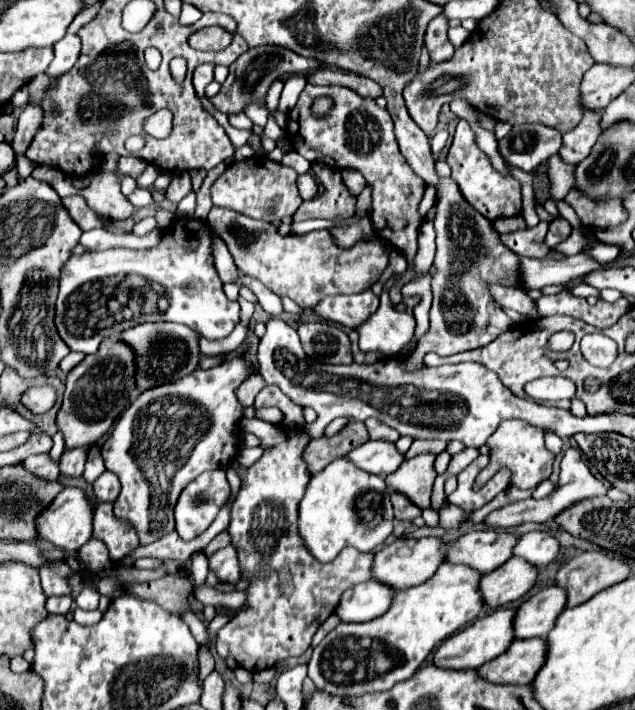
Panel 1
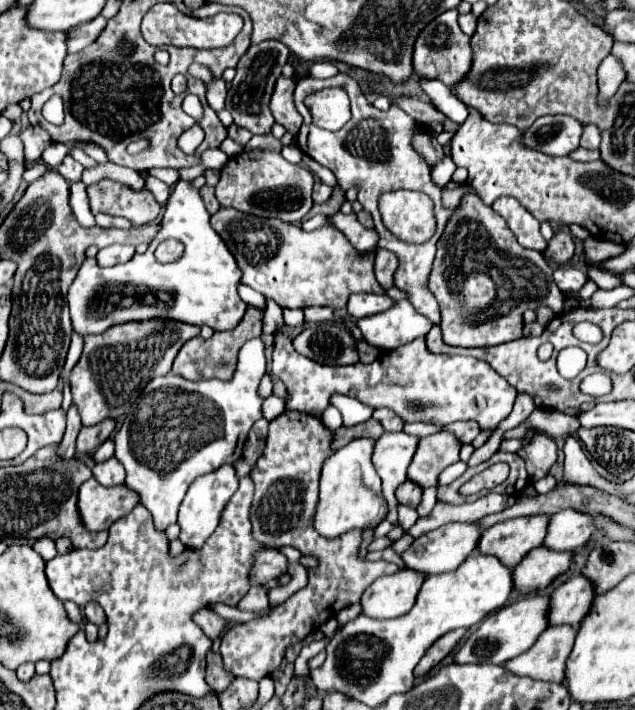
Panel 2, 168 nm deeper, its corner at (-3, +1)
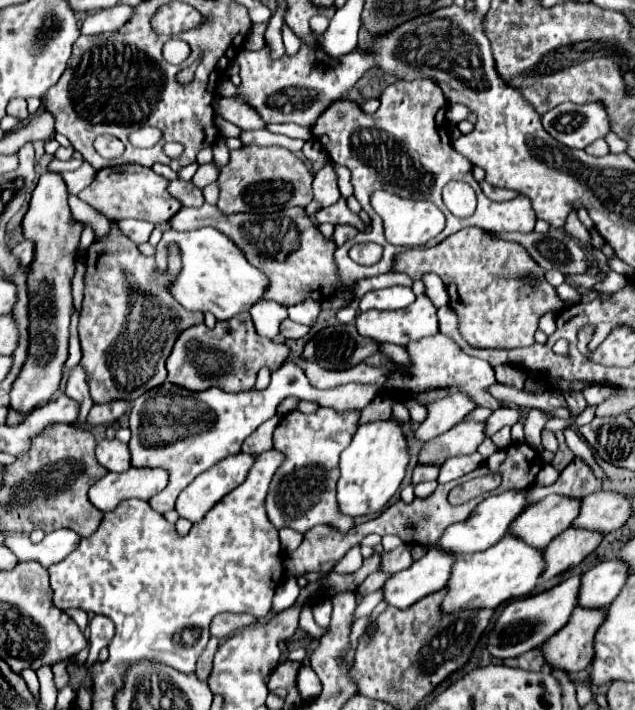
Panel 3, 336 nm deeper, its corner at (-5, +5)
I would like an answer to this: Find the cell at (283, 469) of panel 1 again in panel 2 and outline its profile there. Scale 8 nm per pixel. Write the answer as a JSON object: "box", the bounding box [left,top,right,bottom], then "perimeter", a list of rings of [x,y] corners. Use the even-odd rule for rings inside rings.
{"box":[220,410,400,680],"perimeter":[[[286,410],[270,422],[264,452],[250,472],[254,482],[254,500],[250,506],[252,536],[266,548],[280,550],[282,546],[292,546],[302,554],[316,558],[318,564],[308,570],[308,584],[292,594],[284,604],[270,608],[270,612],[262,618],[234,624],[222,636],[220,654],[224,658],[224,668],[234,676],[244,676],[250,680],[270,676],[278,670],[288,646],[302,642],[326,620],[334,618],[342,608],[356,604],[374,578],[400,570],[396,564],[386,560],[370,562],[362,558],[362,534],[358,530],[352,530],[336,540],[326,540],[312,528],[312,514],[318,502],[320,470],[324,460],[332,454],[330,438],[332,432],[324,428],[318,418],[304,412]]]}

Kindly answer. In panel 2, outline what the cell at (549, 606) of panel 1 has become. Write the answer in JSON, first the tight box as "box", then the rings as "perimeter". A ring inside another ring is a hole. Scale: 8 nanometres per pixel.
{"box":[546,576,594,628],"perimeter":[[[574,576],[566,580],[562,586],[554,588],[548,598],[550,598],[548,616],[546,616],[550,622],[548,626],[568,624],[576,628],[582,616],[586,616],[592,606],[594,590],[586,578]]]}

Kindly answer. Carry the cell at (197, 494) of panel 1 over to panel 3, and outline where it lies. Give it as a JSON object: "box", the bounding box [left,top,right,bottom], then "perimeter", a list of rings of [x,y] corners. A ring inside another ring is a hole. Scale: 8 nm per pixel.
{"box":[176,452,258,522],"perimeter":[[[240,452],[240,454],[230,456],[230,458],[224,458],[224,462],[218,462],[216,466],[212,466],[212,468],[206,470],[204,474],[196,476],[196,480],[194,480],[190,486],[186,486],[186,488],[182,490],[182,494],[178,496],[178,500],[176,500],[176,512],[178,512],[180,516],[188,518],[190,522],[200,522],[200,518],[204,518],[204,514],[206,514],[216,502],[220,502],[228,492],[232,492],[234,488],[238,488],[238,486],[246,480],[246,476],[248,476],[250,468],[254,466],[256,458],[258,458],[258,454],[244,454],[244,452]]]}

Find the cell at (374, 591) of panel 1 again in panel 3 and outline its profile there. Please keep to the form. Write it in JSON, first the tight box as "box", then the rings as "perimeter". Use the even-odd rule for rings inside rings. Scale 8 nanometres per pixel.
{"box":[384,548,456,608],"perimeter":[[[430,548],[420,560],[384,584],[384,600],[396,608],[408,608],[420,598],[442,590],[452,574],[456,554]]]}

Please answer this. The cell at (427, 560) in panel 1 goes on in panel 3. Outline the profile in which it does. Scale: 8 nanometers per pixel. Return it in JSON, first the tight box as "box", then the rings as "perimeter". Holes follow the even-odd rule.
{"box":[438,490,528,554],"perimeter":[[[508,490],[502,494],[490,494],[486,500],[482,500],[476,510],[468,516],[468,522],[460,522],[460,526],[450,526],[444,532],[444,538],[440,538],[438,548],[452,550],[454,554],[472,554],[490,548],[498,540],[504,538],[510,524],[522,514],[522,510],[528,506],[526,490]]]}

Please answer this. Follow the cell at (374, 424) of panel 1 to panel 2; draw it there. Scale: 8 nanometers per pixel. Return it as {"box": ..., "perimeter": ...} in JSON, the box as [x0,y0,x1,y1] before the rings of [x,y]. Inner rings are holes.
{"box":[372,410,404,432],"perimeter":[[[374,410],[372,418],[378,420],[386,432],[400,432],[404,426],[404,422],[392,410]]]}

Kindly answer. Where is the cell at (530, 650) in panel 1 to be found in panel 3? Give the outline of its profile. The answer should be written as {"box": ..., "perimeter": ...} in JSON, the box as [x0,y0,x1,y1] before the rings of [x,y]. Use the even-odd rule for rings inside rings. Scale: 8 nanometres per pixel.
{"box":[544,608,606,672],"perimeter":[[[582,608],[572,612],[568,624],[544,642],[544,660],[566,672],[586,670],[594,660],[594,636],[606,620],[604,608]]]}

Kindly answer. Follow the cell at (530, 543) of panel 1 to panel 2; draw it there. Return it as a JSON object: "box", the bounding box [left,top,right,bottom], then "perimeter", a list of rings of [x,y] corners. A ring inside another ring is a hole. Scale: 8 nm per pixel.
{"box":[542,510,594,552],"perimeter":[[[562,510],[550,516],[548,532],[542,546],[546,546],[548,550],[572,552],[576,548],[582,548],[592,532],[594,526],[588,514],[578,514],[576,510]]]}

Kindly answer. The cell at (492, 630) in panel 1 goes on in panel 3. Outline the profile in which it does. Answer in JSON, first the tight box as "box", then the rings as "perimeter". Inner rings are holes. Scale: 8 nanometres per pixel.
{"box":[488,574,580,658],"perimeter":[[[580,574],[556,584],[554,588],[546,592],[520,598],[520,600],[512,600],[504,608],[504,612],[500,614],[500,618],[496,620],[488,636],[490,654],[496,658],[512,658],[546,642],[552,634],[556,634],[568,622],[572,610],[578,606],[578,596],[580,596]]]}

